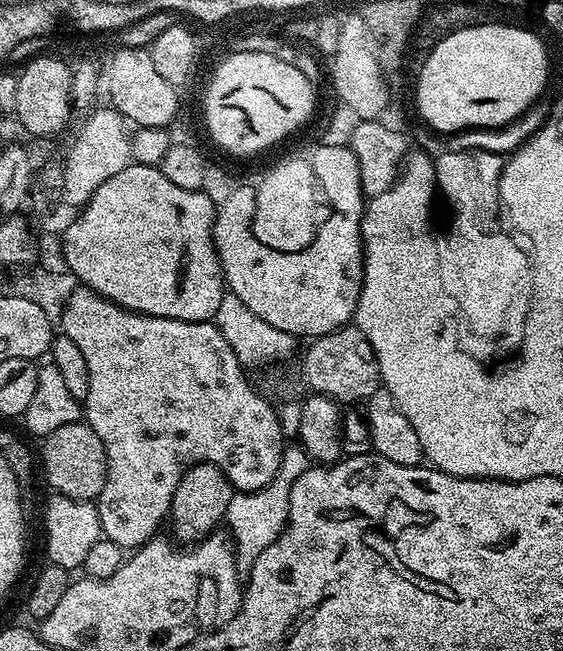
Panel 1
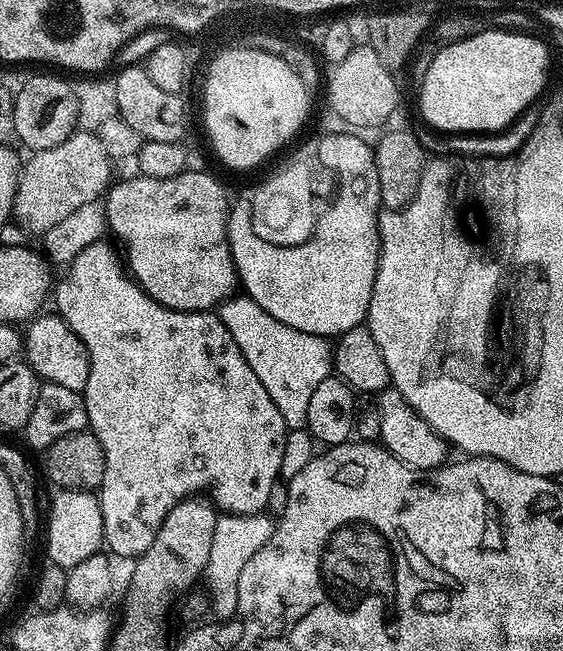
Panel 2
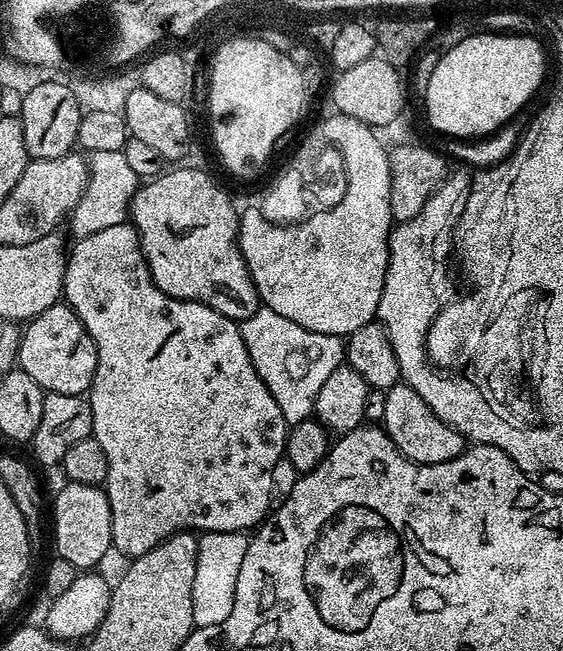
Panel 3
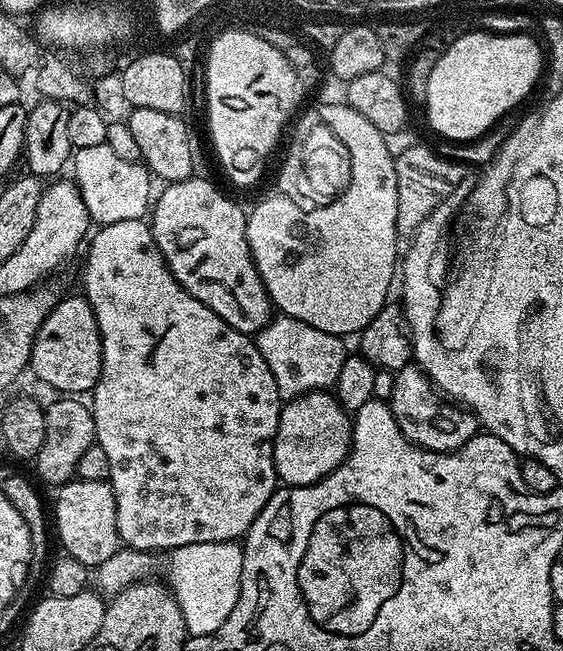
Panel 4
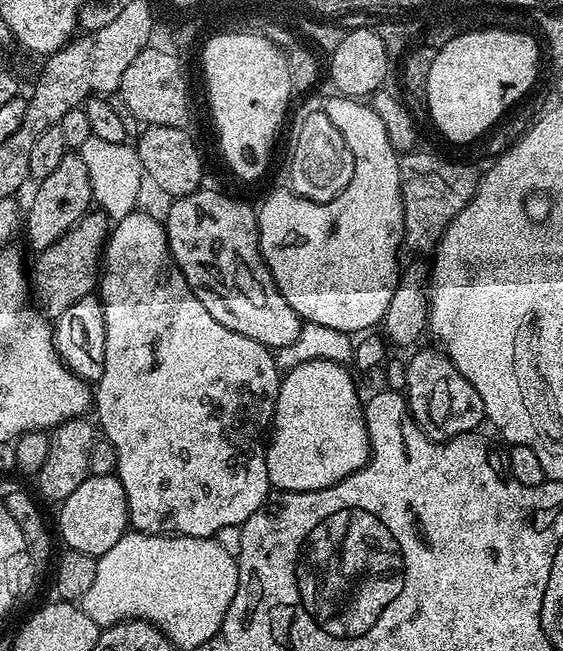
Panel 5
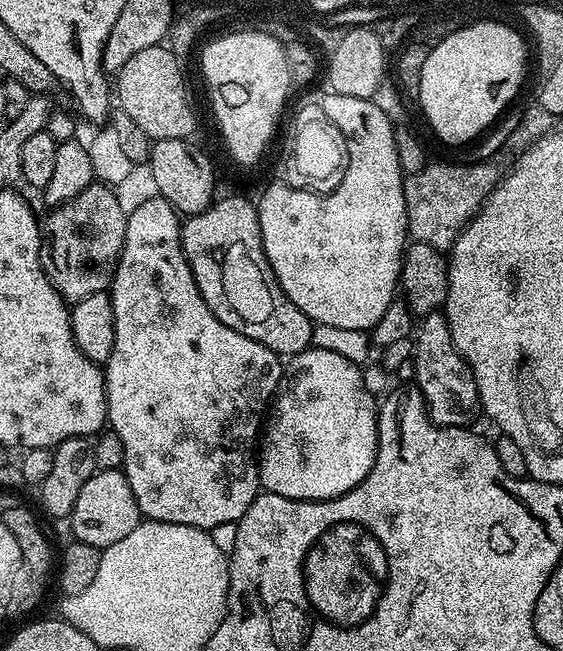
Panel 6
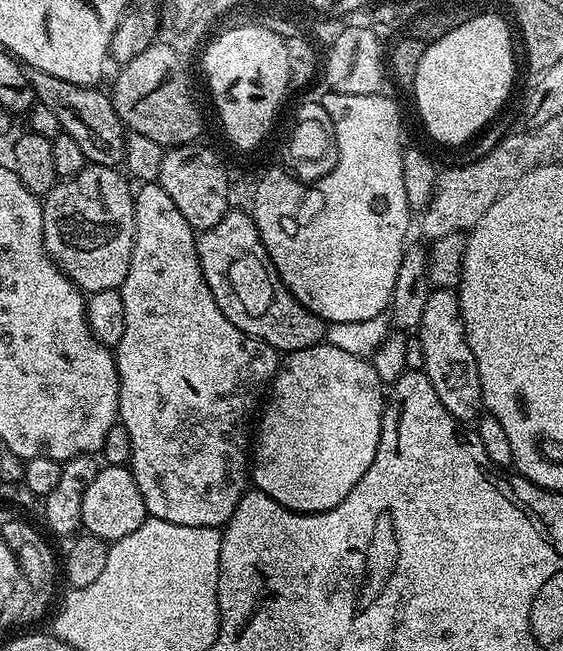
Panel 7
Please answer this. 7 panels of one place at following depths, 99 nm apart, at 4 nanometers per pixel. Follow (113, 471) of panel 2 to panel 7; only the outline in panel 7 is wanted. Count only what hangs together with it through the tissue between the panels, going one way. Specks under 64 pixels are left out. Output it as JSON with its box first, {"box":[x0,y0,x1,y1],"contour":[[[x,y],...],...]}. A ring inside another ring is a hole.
{"box":[114,182,278,528],"contour":[[[144,182],[135,189],[134,199],[136,202],[136,233],[130,254],[130,270],[126,270],[126,278],[119,287],[122,294],[122,306],[126,306],[126,330],[122,334],[122,342],[118,342],[118,346],[114,349],[116,369],[120,379],[118,420],[126,426],[126,430],[130,430],[130,446],[132,447],[130,467],[138,482],[138,490],[142,490],[142,498],[146,502],[146,510],[151,519],[174,522],[178,526],[220,528],[228,523],[234,514],[236,504],[250,488],[250,428],[248,432],[248,423],[251,422],[252,415],[254,415],[253,420],[257,415],[258,405],[278,371],[278,353],[266,342],[238,330],[238,326],[234,326],[230,318],[222,314],[202,274],[202,266],[196,249],[197,233],[190,226],[190,222],[182,218],[182,210],[174,206],[170,194],[166,194],[166,190],[162,190],[158,182]]]}

